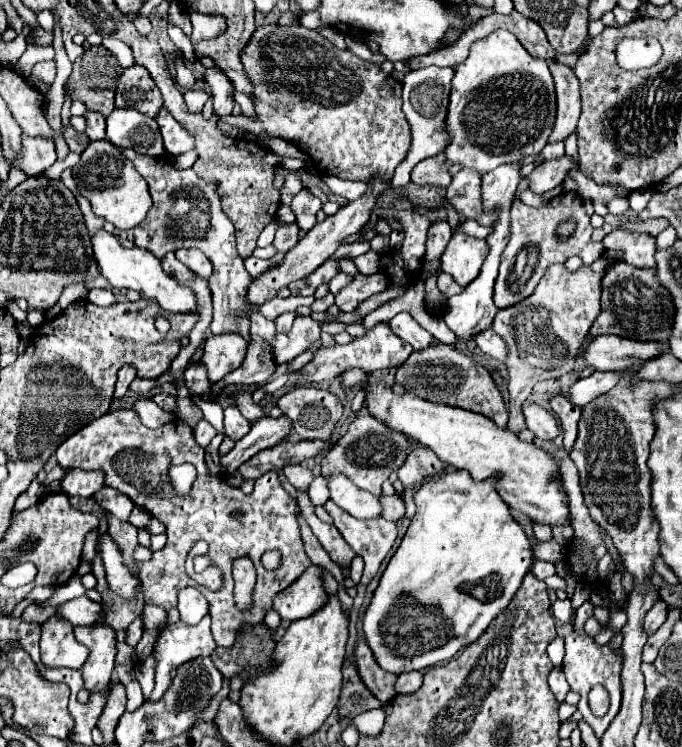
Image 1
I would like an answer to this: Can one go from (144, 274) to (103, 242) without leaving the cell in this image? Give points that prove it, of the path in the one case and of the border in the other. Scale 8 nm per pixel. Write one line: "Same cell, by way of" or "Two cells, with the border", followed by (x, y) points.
Same cell, by way of (120, 266)

